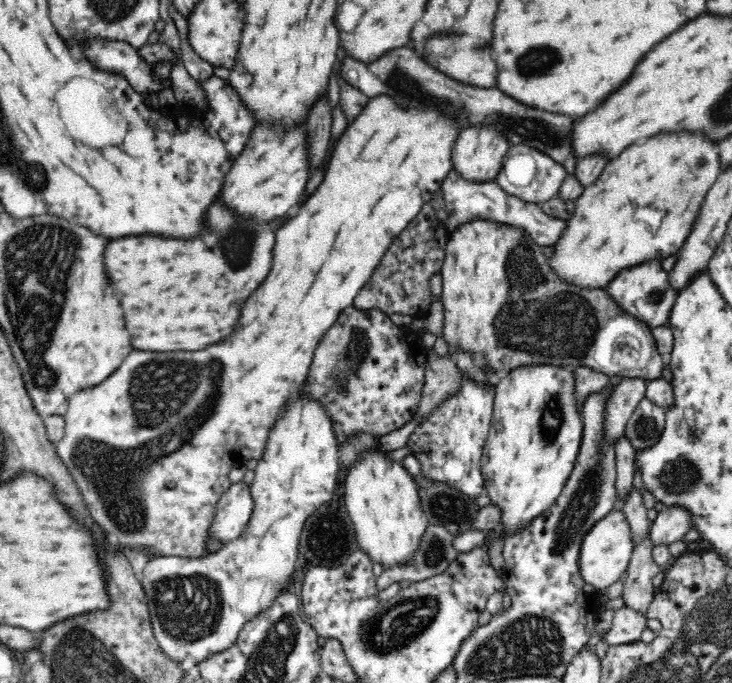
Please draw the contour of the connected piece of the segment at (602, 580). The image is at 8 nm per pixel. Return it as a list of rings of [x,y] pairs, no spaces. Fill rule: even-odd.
[[[612,510],[602,520],[594,523],[590,532],[583,538],[580,552],[582,579],[599,590],[618,585],[622,574],[627,572],[634,550],[631,528],[623,511]]]

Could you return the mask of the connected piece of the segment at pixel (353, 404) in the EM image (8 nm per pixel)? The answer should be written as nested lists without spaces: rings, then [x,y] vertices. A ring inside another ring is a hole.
[[[348,306],[340,314],[338,314],[338,320],[332,328],[326,330],[321,338],[320,344],[315,348],[311,365],[309,366],[309,373],[307,379],[303,383],[303,394],[307,394],[312,400],[317,400],[325,410],[325,413],[331,420],[333,431],[335,432],[335,439],[337,440],[337,446],[348,438],[348,436],[354,436],[358,432],[365,432],[378,439],[389,432],[394,432],[408,424],[412,420],[414,412],[419,410],[420,398],[422,398],[422,386],[424,386],[424,368],[426,368],[426,356],[428,347],[423,344],[416,333],[412,333],[410,330],[402,327],[396,321],[391,321],[389,315],[382,312],[378,308],[370,308],[370,310],[358,310],[353,306]]]

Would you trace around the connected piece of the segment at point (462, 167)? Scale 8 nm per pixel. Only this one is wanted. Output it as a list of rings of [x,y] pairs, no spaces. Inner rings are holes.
[[[470,126],[460,131],[456,144],[452,148],[451,165],[464,180],[470,182],[490,182],[495,180],[498,172],[502,170],[504,156],[512,146],[510,141],[500,135],[493,126]]]

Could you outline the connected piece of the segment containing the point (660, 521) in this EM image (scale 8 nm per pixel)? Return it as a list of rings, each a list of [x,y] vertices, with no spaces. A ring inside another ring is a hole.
[[[668,506],[660,511],[649,528],[649,539],[653,546],[672,544],[683,540],[691,529],[691,516],[687,510],[677,506]]]

